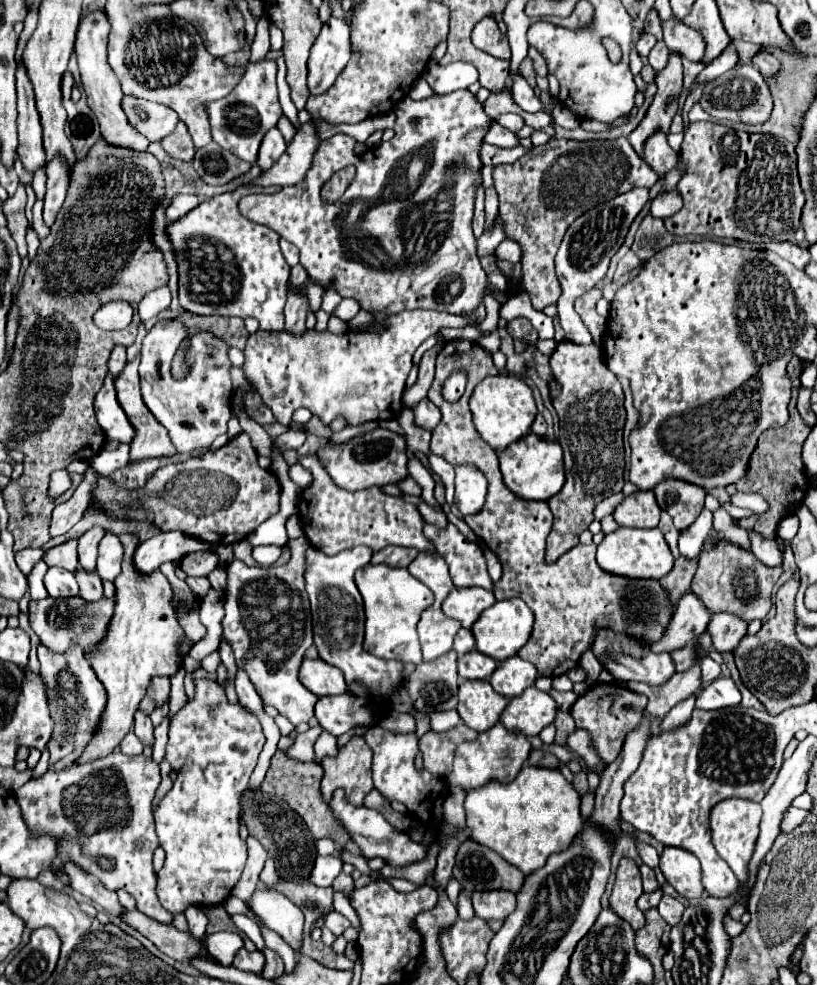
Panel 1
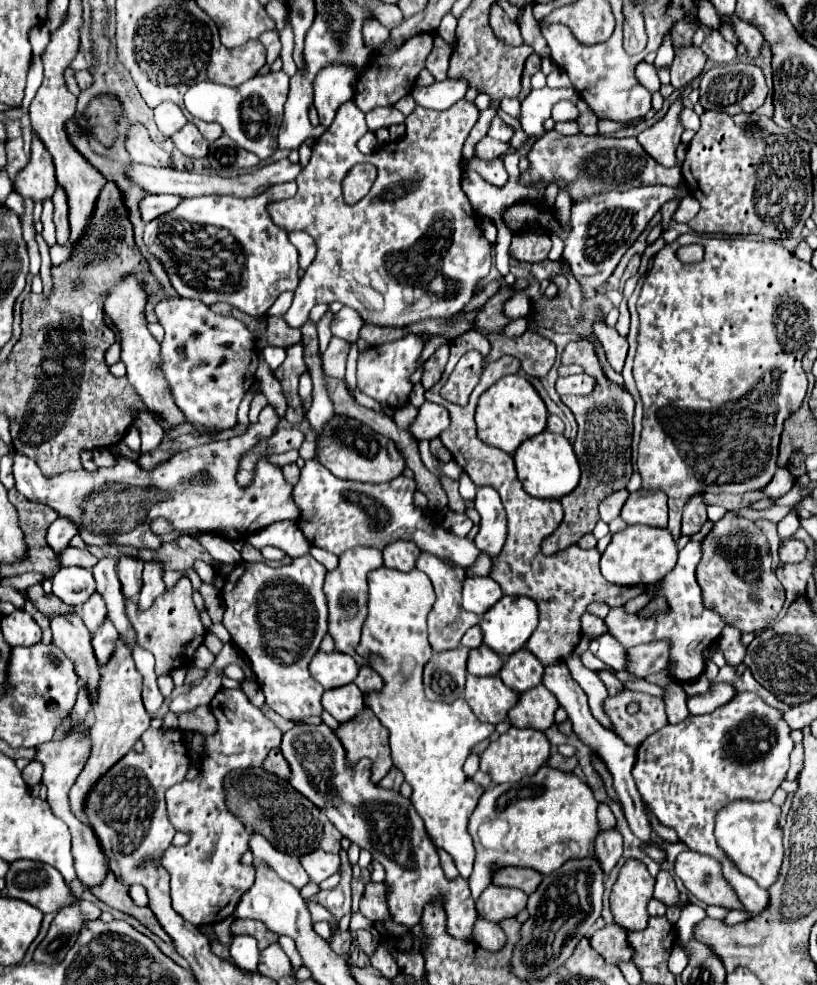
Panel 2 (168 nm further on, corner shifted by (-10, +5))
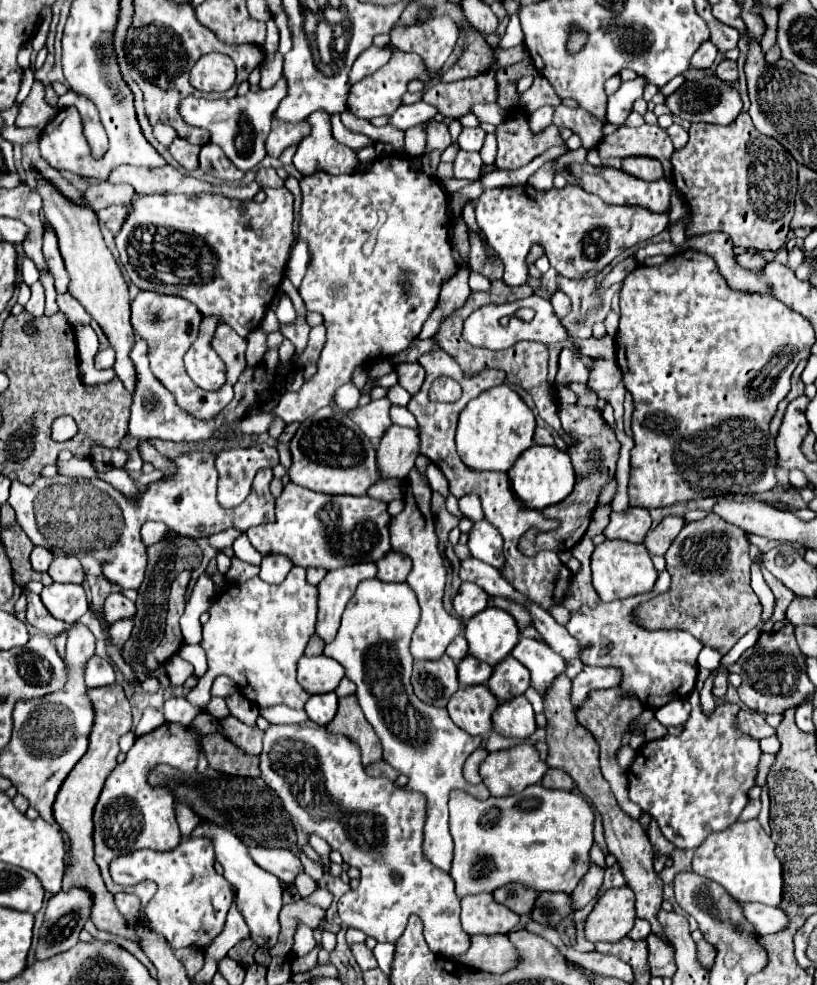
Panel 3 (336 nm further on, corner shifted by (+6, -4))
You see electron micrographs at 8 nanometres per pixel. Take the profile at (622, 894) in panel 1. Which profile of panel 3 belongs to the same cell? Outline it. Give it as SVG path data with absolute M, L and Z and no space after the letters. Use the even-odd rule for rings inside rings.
M630 886L606 890L586 918L586 938L590 942L618 942L634 926L634 894Z

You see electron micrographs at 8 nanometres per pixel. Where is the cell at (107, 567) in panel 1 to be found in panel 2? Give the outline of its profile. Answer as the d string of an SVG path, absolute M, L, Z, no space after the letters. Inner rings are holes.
M120 559L118 563L118 577L120 577L120 583L122 583L122 593L124 597L130 597L130 599L136 599L140 589L142 589L142 563L136 561L136 559Z

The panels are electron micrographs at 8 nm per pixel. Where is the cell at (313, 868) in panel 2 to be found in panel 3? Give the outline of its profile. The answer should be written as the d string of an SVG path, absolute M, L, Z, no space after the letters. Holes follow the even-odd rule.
M250 846L250 856L252 860L278 876L282 882L294 882L298 874L304 872L304 866L298 856L294 856L290 850L280 850L280 848L262 848L262 846Z

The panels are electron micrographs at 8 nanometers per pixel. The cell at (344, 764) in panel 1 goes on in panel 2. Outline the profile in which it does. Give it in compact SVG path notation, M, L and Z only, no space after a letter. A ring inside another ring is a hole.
M366 707L352 721L342 723L336 729L348 761L360 761L362 757L372 759L372 781L380 781L392 767L388 729L378 721L378 717Z

